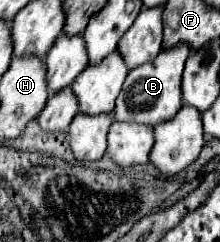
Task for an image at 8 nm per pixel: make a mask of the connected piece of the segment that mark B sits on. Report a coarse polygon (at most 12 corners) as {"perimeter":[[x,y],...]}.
{"perimeter":[[188,44],[130,70],[116,120],[156,126],[182,106]]}

